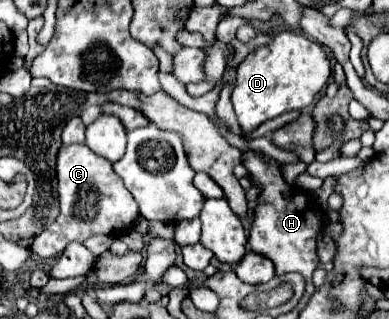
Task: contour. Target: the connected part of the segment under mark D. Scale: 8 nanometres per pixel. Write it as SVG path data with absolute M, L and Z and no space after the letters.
M293 31L277 33L269 45L253 51L237 67L237 85L233 89L231 103L241 131L251 133L267 119L309 107L315 95L325 87L329 75L331 63L319 43Z

